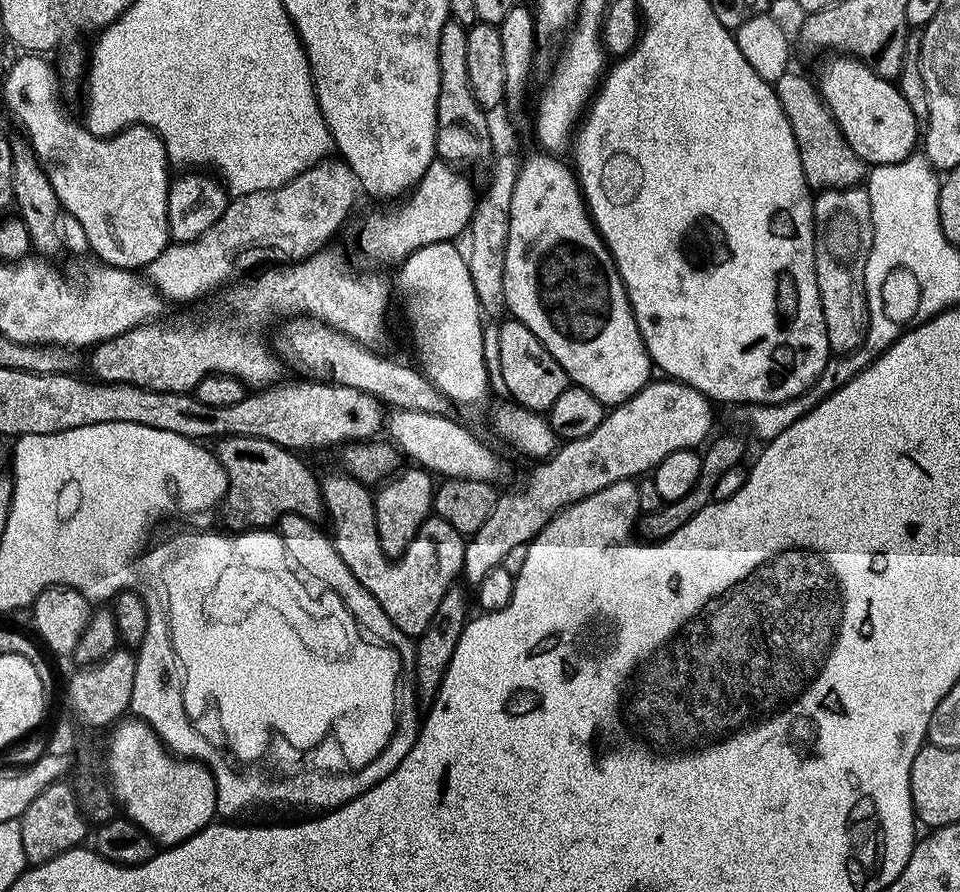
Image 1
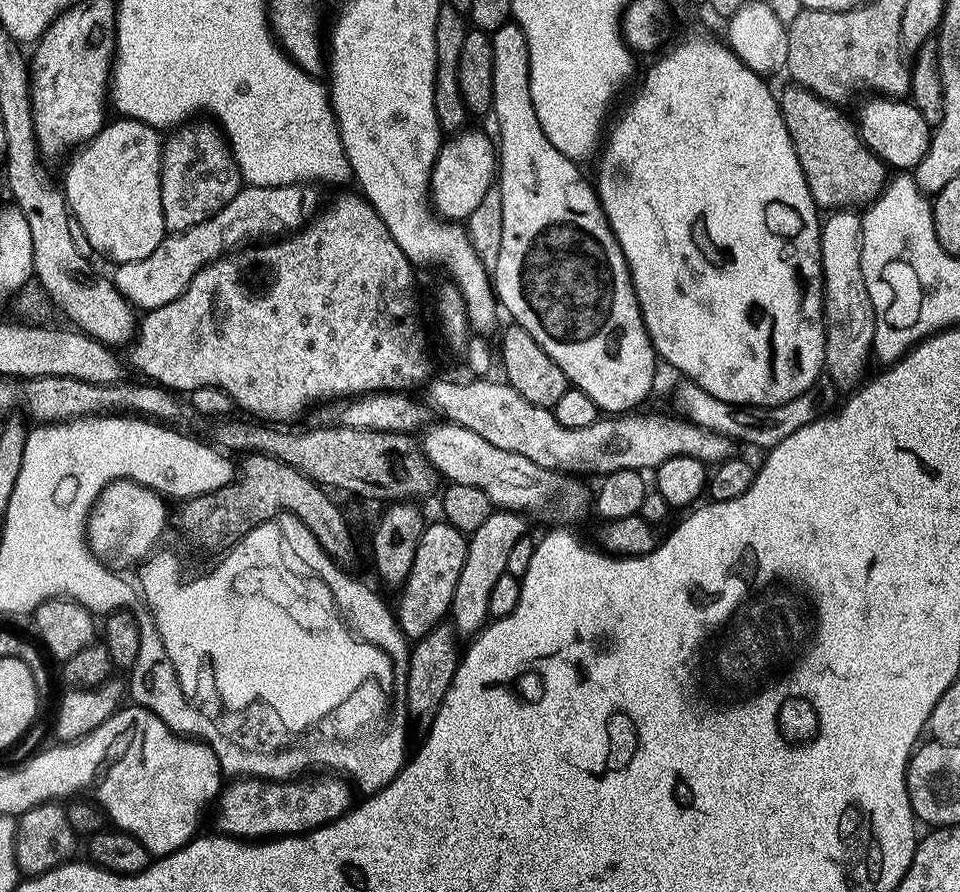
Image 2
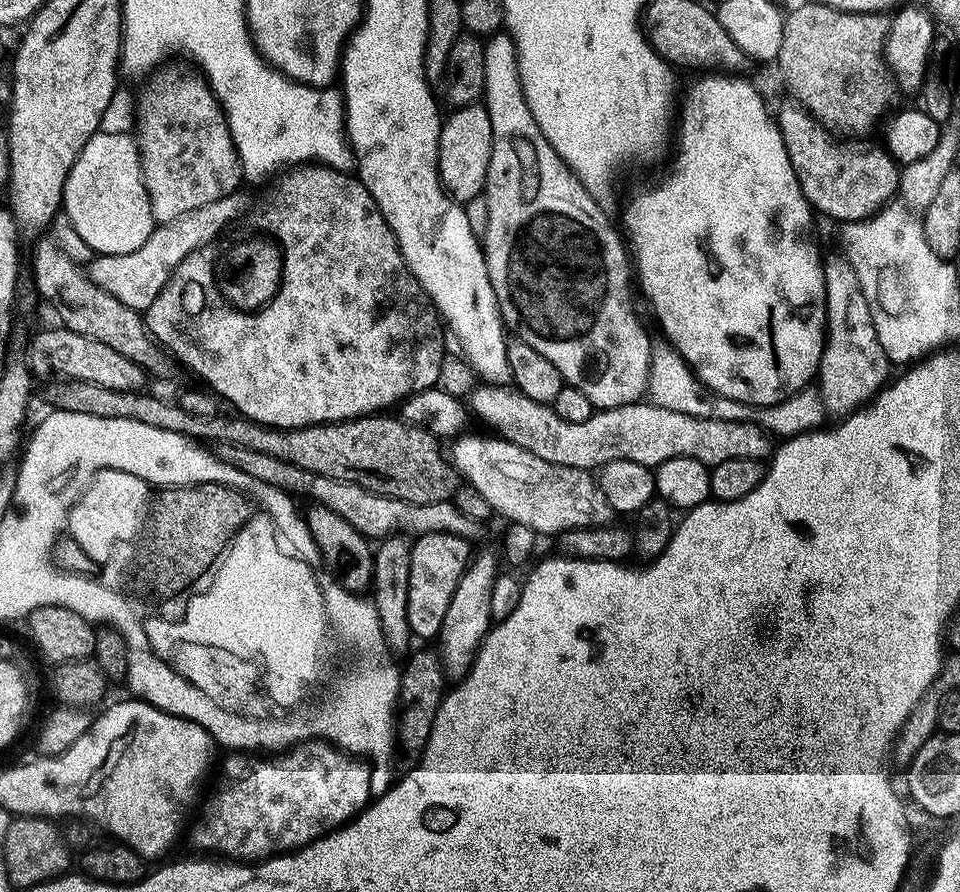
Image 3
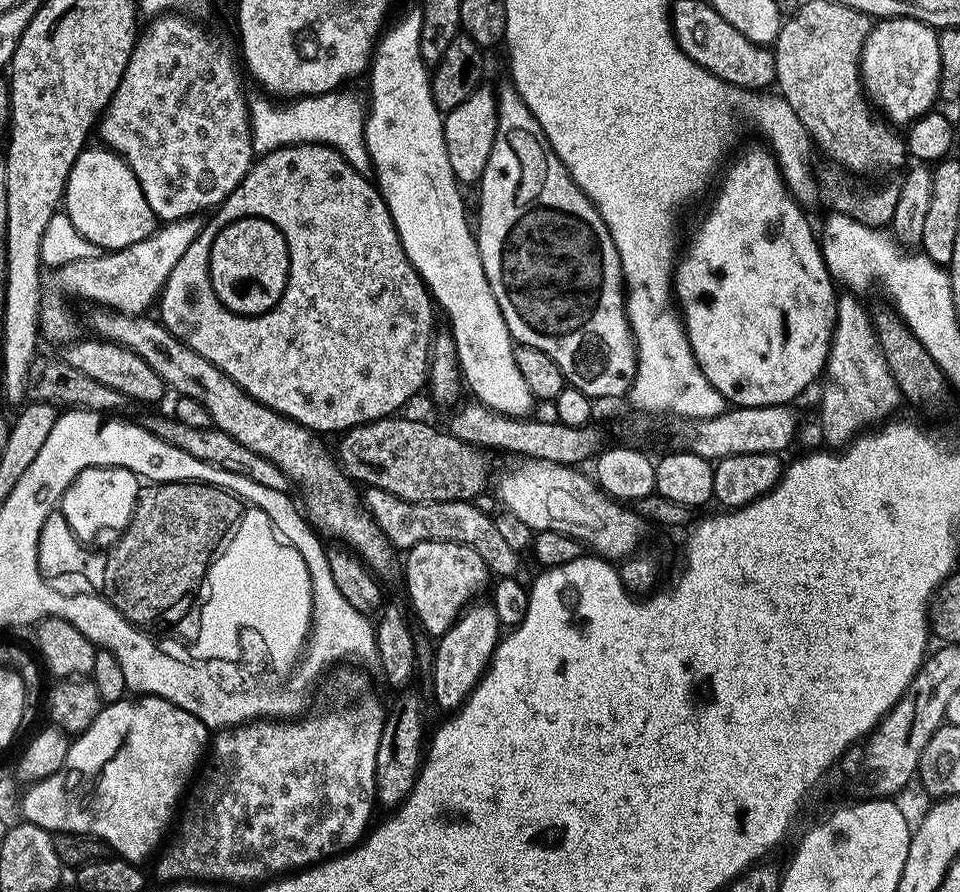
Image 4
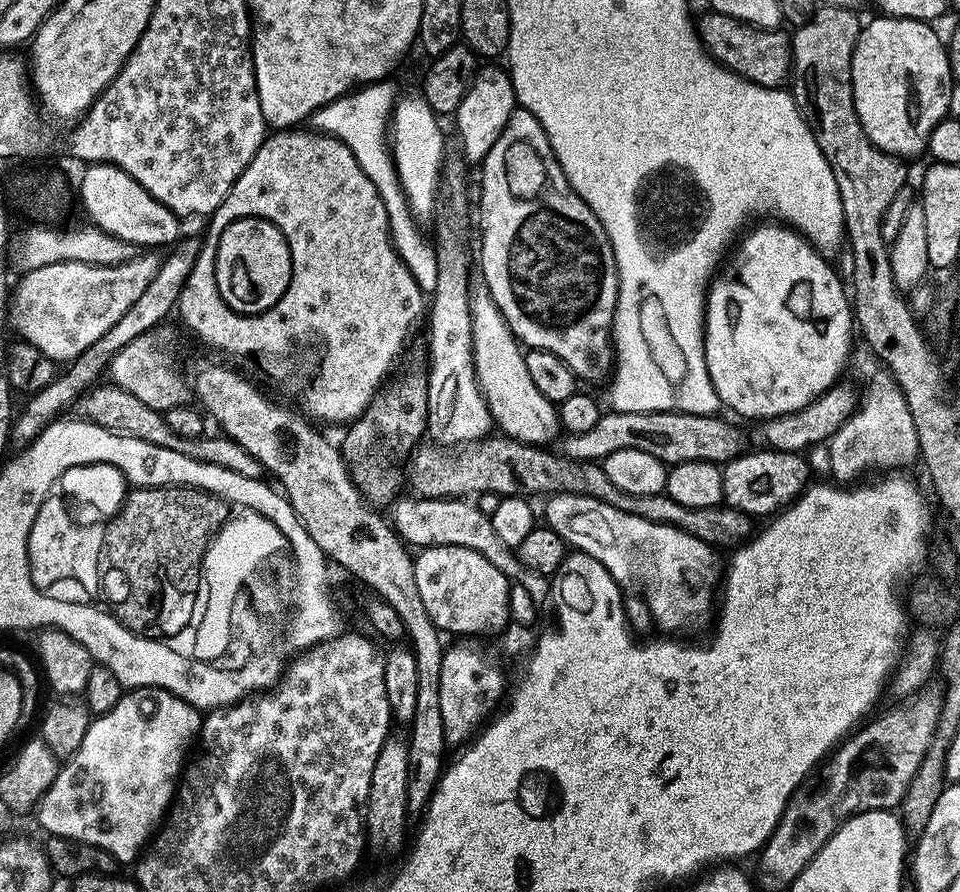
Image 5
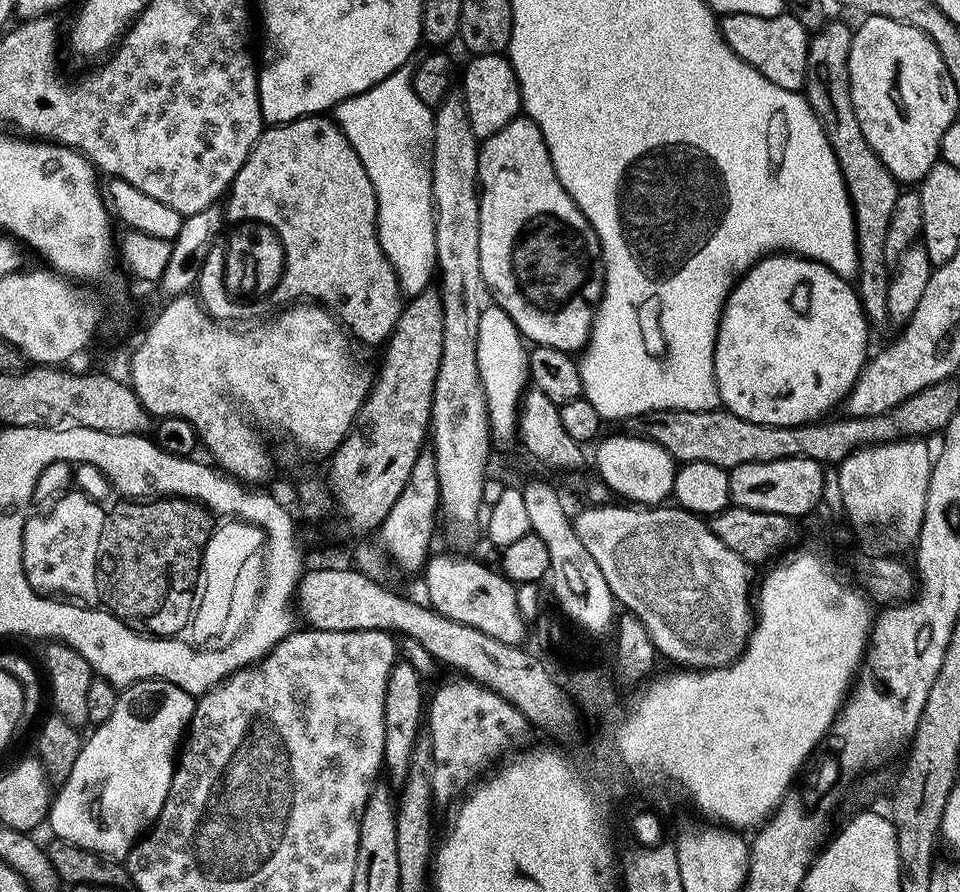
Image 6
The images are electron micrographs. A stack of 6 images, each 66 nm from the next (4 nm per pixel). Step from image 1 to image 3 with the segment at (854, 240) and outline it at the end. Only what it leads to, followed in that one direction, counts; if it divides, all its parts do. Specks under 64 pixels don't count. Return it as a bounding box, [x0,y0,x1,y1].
[818,255,890,418]

